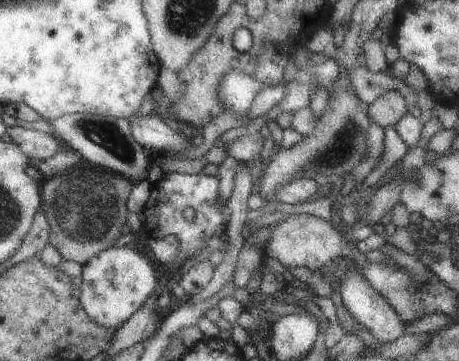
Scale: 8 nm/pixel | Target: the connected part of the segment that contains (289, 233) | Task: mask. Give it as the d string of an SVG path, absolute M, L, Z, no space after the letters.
M288 213L287 219L281 219L269 227L269 239L264 243L265 257L275 259L287 269L295 267L307 267L311 271L325 267L337 257L349 257L355 263L365 266L369 261L365 255L355 246L349 245L345 236L335 229L327 219L311 213Z

